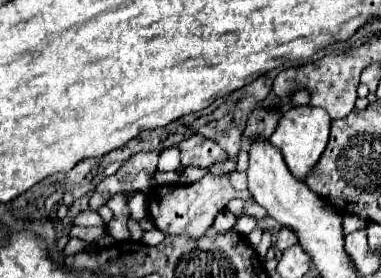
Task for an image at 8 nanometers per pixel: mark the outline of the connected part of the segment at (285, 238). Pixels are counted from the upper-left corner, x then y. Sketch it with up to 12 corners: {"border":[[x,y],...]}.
{"border":[[280,229],[276,247],[280,251],[296,245],[296,235],[290,229]]}

